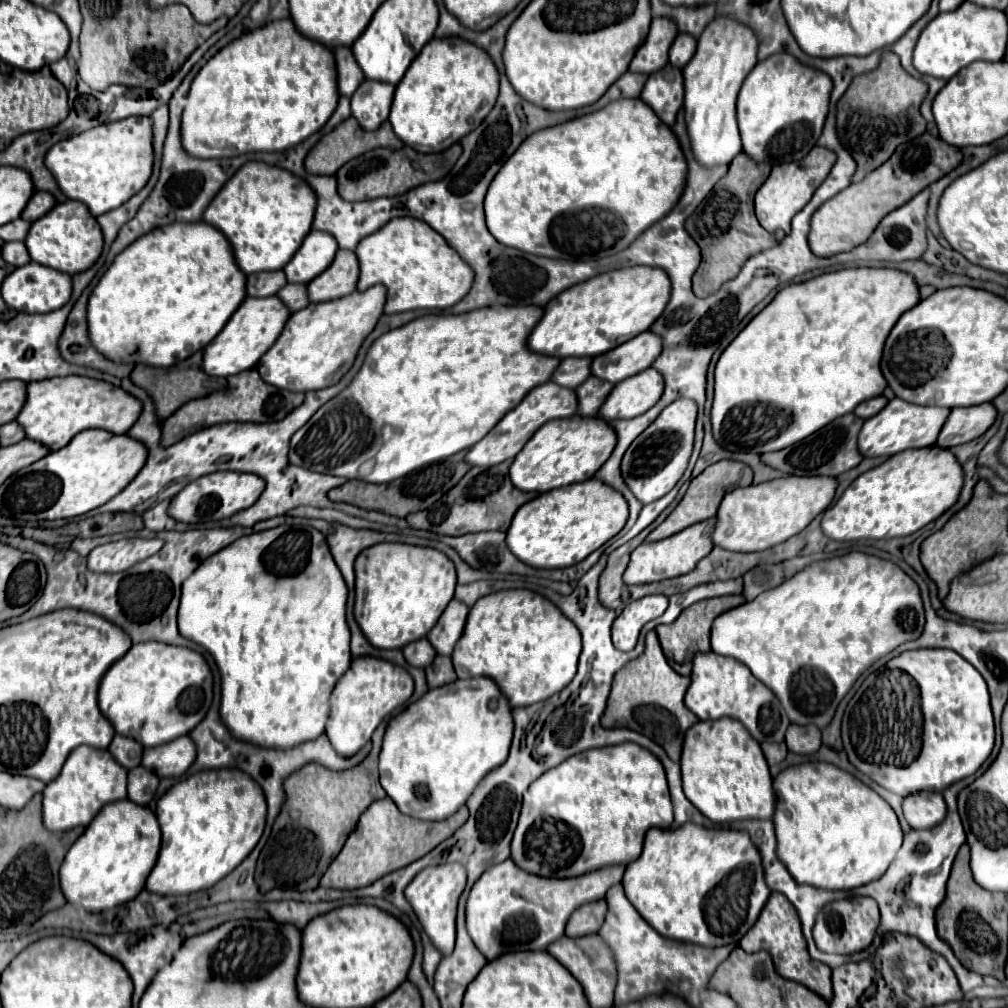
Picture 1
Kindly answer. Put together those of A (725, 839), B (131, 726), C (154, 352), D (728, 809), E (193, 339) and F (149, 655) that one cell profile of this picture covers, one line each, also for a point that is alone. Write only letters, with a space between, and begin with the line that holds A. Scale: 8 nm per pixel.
A
B F
C E
D

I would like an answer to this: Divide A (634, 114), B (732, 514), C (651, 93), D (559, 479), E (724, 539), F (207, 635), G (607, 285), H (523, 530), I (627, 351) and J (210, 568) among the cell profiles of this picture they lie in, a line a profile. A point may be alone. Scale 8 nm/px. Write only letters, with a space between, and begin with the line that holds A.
A
B E
C
D
F J
G
H
I

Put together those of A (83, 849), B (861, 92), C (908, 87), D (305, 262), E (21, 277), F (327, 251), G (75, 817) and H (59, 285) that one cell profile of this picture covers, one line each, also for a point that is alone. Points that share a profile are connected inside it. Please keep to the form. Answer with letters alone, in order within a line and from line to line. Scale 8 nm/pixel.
A
B C
D F
E H
G

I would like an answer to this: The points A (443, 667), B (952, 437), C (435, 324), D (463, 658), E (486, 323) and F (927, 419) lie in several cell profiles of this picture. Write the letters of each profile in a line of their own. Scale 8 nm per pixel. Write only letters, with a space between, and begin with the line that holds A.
A
B
C E
D
F

